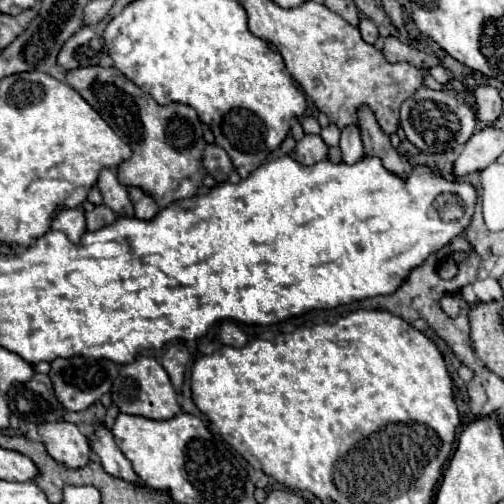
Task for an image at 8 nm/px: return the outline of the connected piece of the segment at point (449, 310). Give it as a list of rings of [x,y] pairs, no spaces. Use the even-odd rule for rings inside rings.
[[[446,294],[446,296],[440,300],[440,306],[442,306],[442,310],[444,310],[446,314],[456,316],[458,310],[460,310],[460,306],[462,306],[462,300],[460,300],[456,294]]]

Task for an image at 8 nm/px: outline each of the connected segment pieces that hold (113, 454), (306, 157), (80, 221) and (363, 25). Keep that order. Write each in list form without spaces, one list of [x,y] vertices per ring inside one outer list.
[[[104,426],[96,428],[94,436],[90,438],[90,446],[92,446],[92,452],[100,458],[104,470],[108,474],[112,474],[114,478],[120,478],[120,480],[126,480],[130,484],[136,484],[136,486],[144,486],[144,480],[134,472],[130,460],[126,460],[126,456],[120,452],[120,448],[116,446],[114,442],[114,436],[110,430],[106,430]]]
[[[304,136],[294,150],[294,160],[302,166],[312,166],[320,160],[324,160],[328,154],[328,146],[320,136]]]
[[[76,208],[76,210],[60,210],[60,212],[56,212],[56,216],[52,220],[52,230],[66,232],[66,236],[70,236],[70,242],[78,244],[78,240],[86,232],[86,222],[84,222],[82,210]]]
[[[362,18],[360,24],[358,24],[358,30],[360,30],[360,34],[362,34],[362,40],[366,40],[366,44],[374,44],[374,42],[376,42],[378,30],[376,30],[376,26],[374,26],[372,20]]]

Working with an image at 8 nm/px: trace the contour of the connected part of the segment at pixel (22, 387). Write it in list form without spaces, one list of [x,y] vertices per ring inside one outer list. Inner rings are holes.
[[[34,374],[32,380],[24,384],[14,384],[10,392],[6,392],[10,412],[24,422],[30,424],[48,424],[58,422],[64,416],[62,404],[56,400],[52,382],[46,374]]]

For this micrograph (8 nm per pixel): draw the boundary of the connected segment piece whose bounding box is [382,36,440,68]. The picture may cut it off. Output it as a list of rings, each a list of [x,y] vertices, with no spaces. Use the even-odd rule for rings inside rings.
[[[394,36],[386,38],[382,52],[384,52],[386,60],[392,62],[392,64],[396,64],[396,62],[408,62],[408,64],[422,66],[422,68],[432,68],[432,66],[440,64],[440,60],[434,54],[424,54],[424,52],[420,52],[416,48],[410,48],[408,44],[400,42]]]

